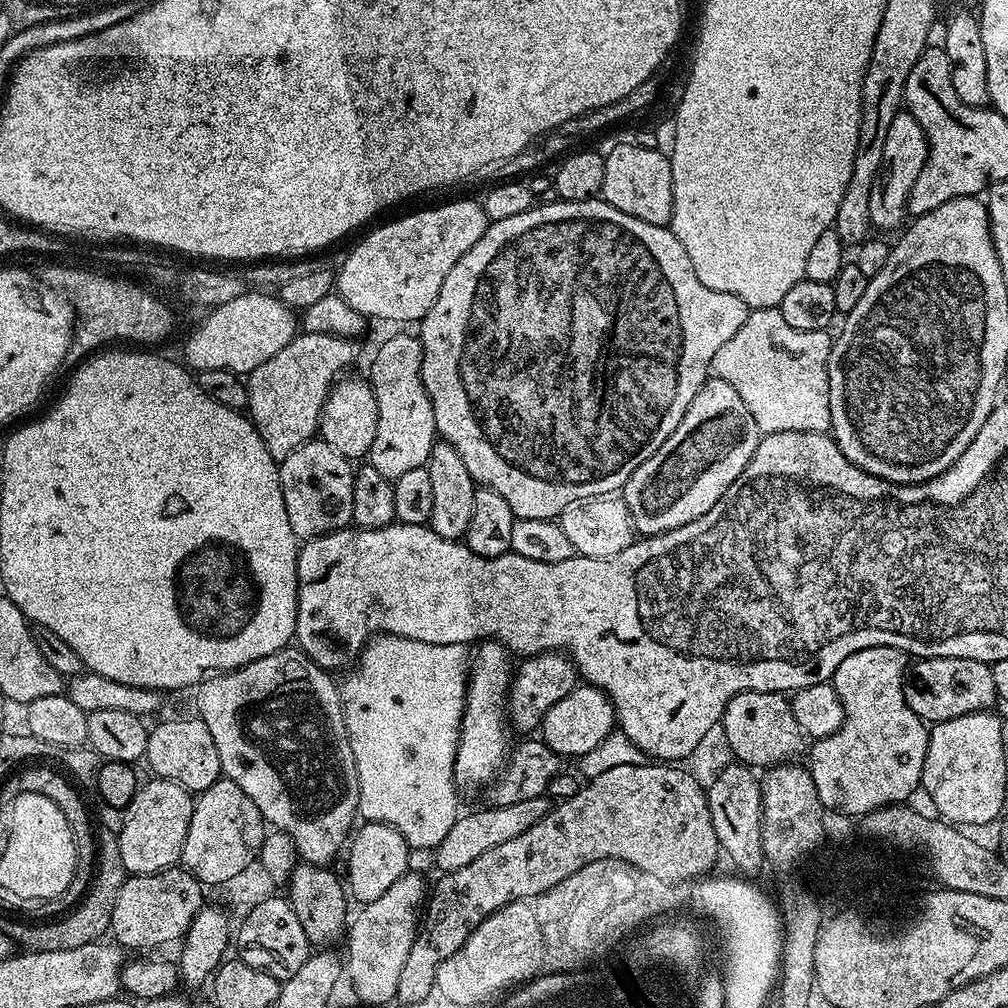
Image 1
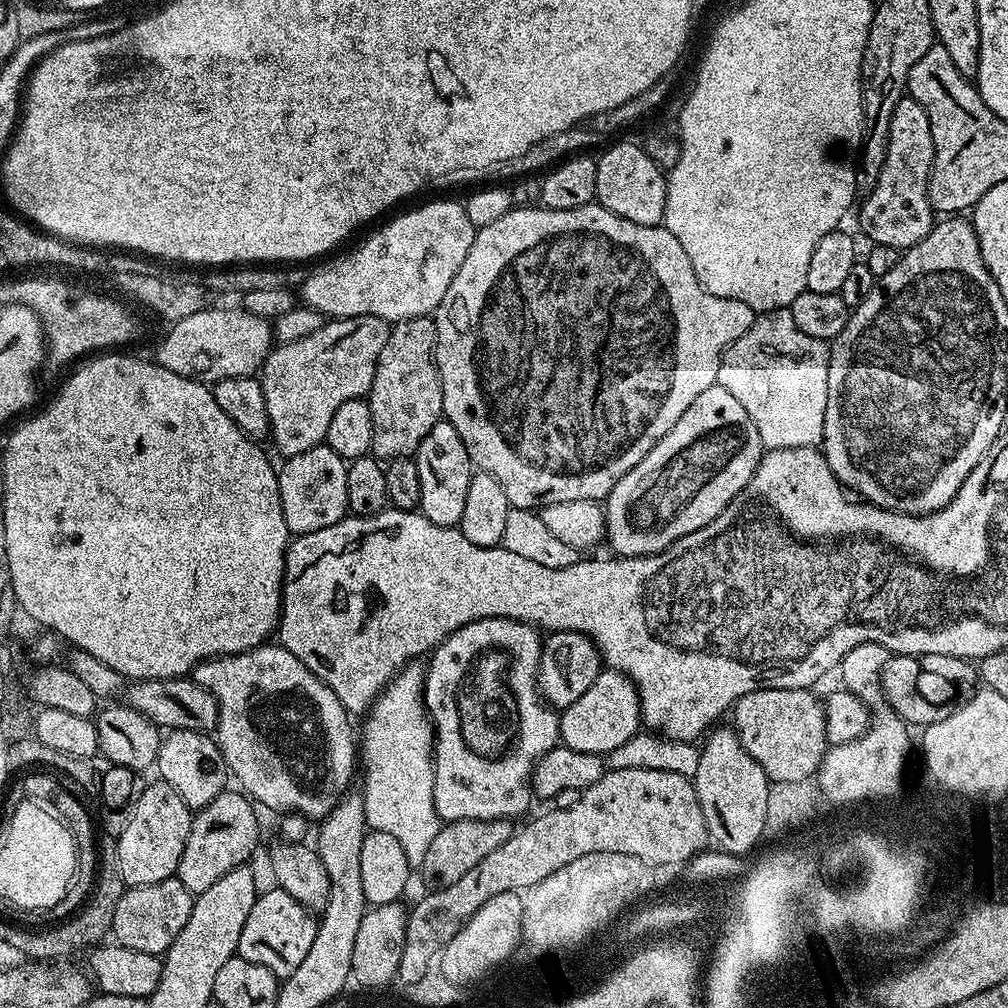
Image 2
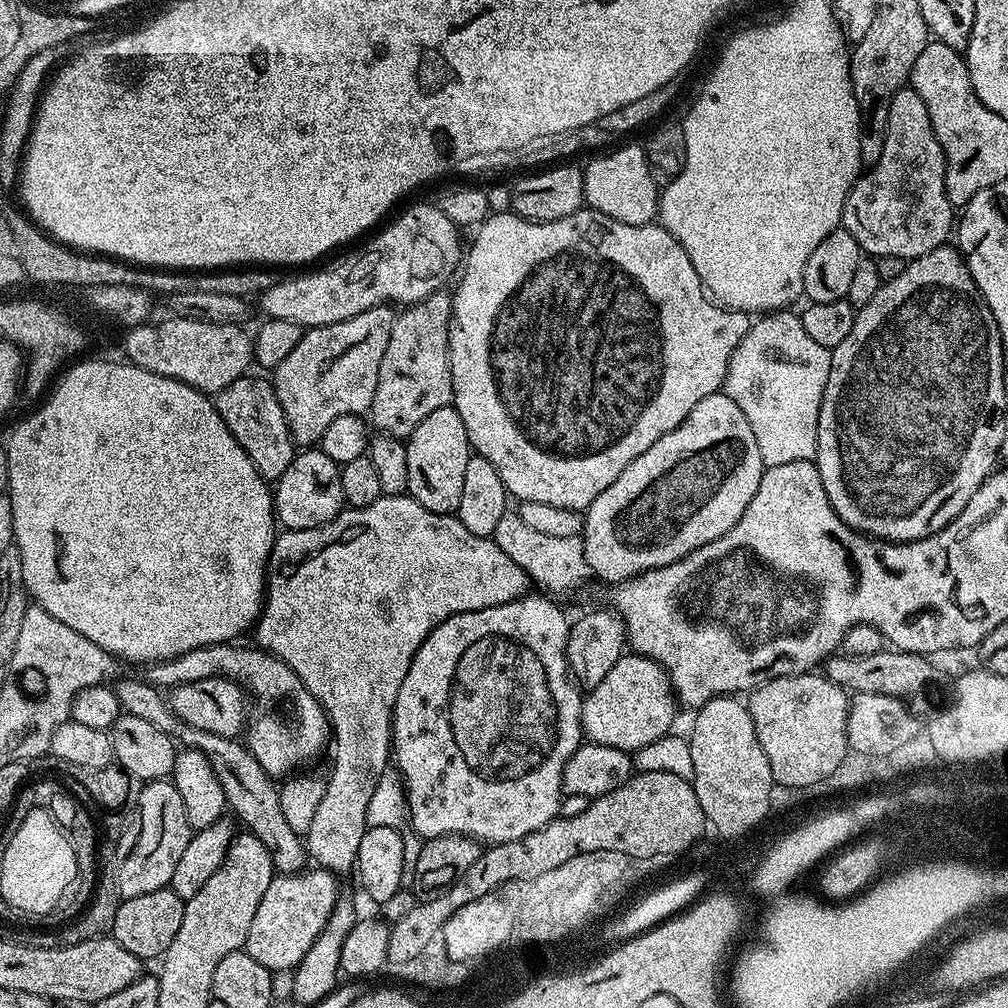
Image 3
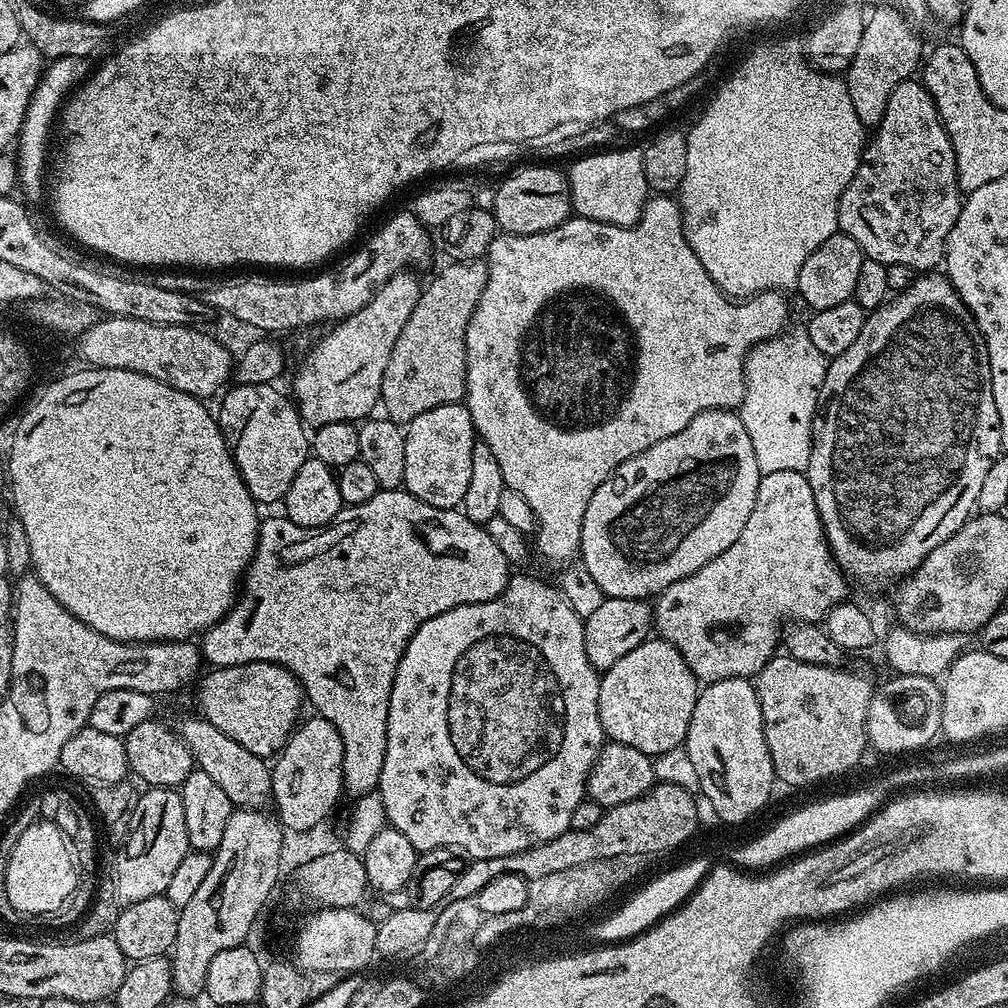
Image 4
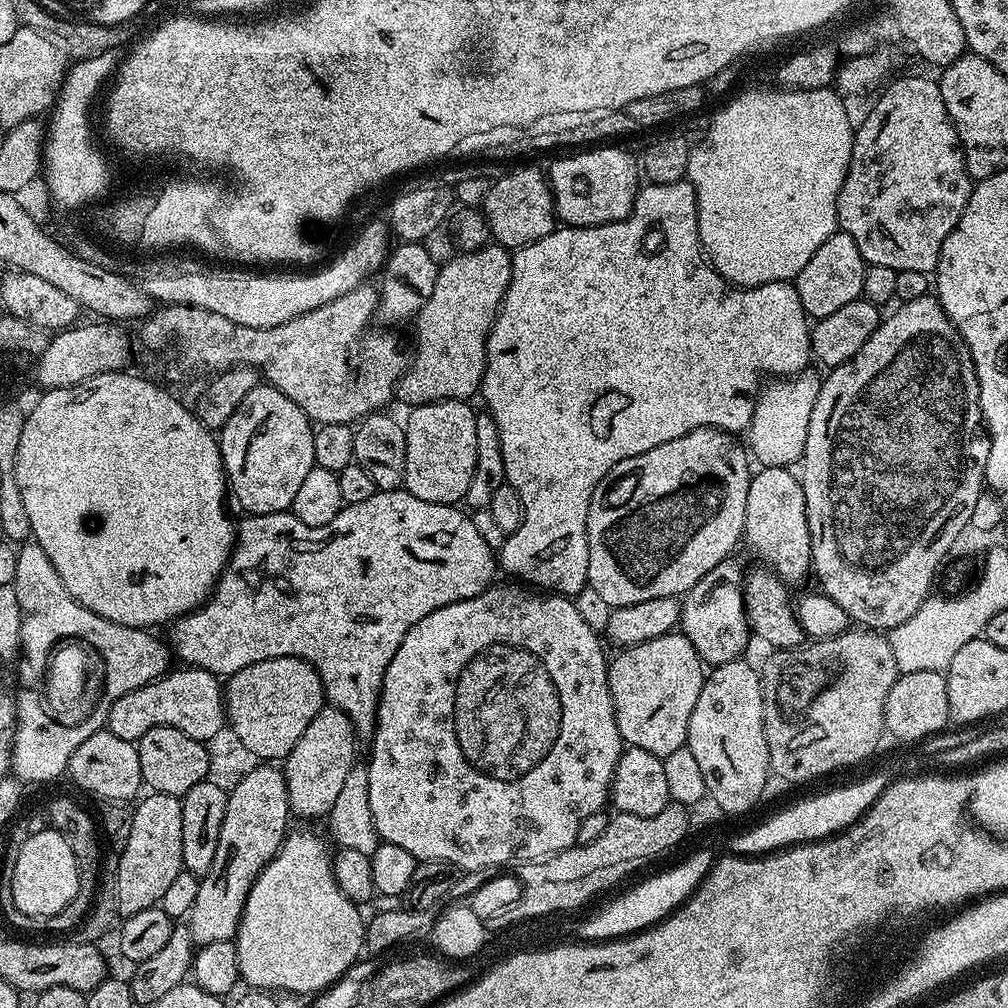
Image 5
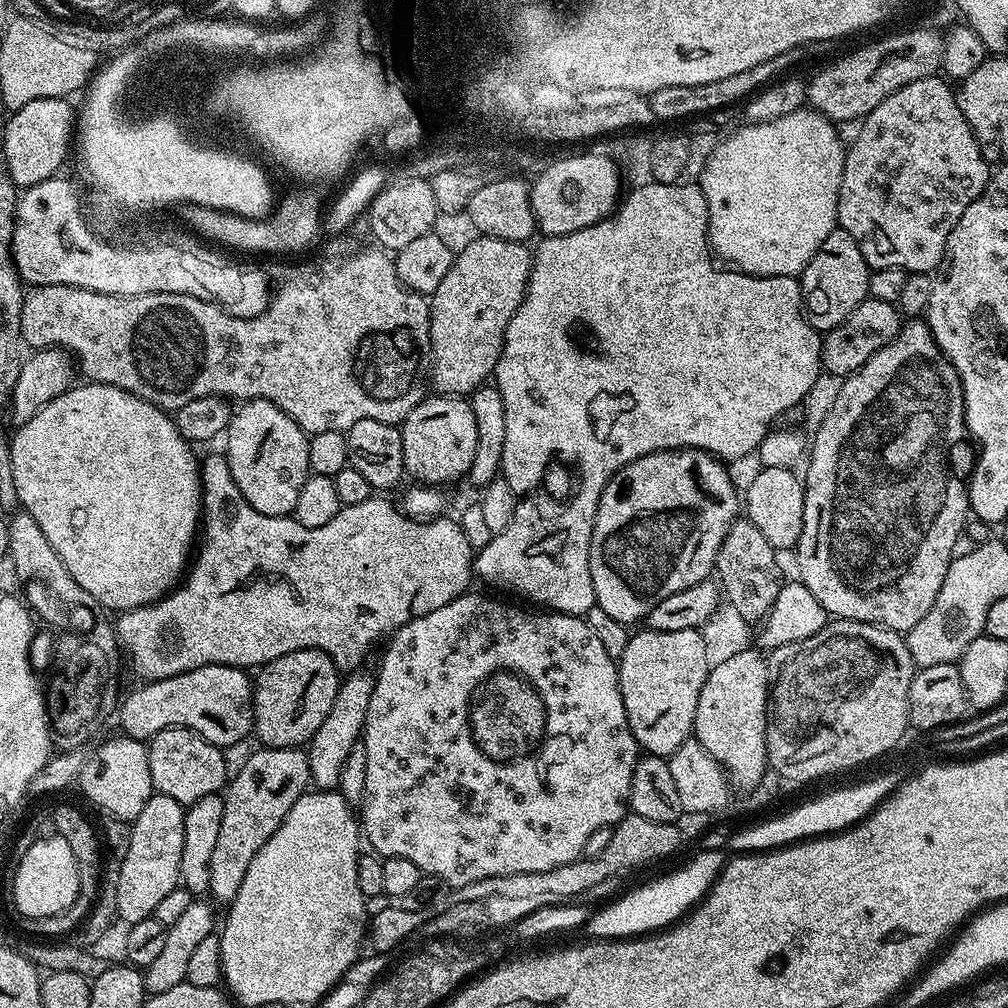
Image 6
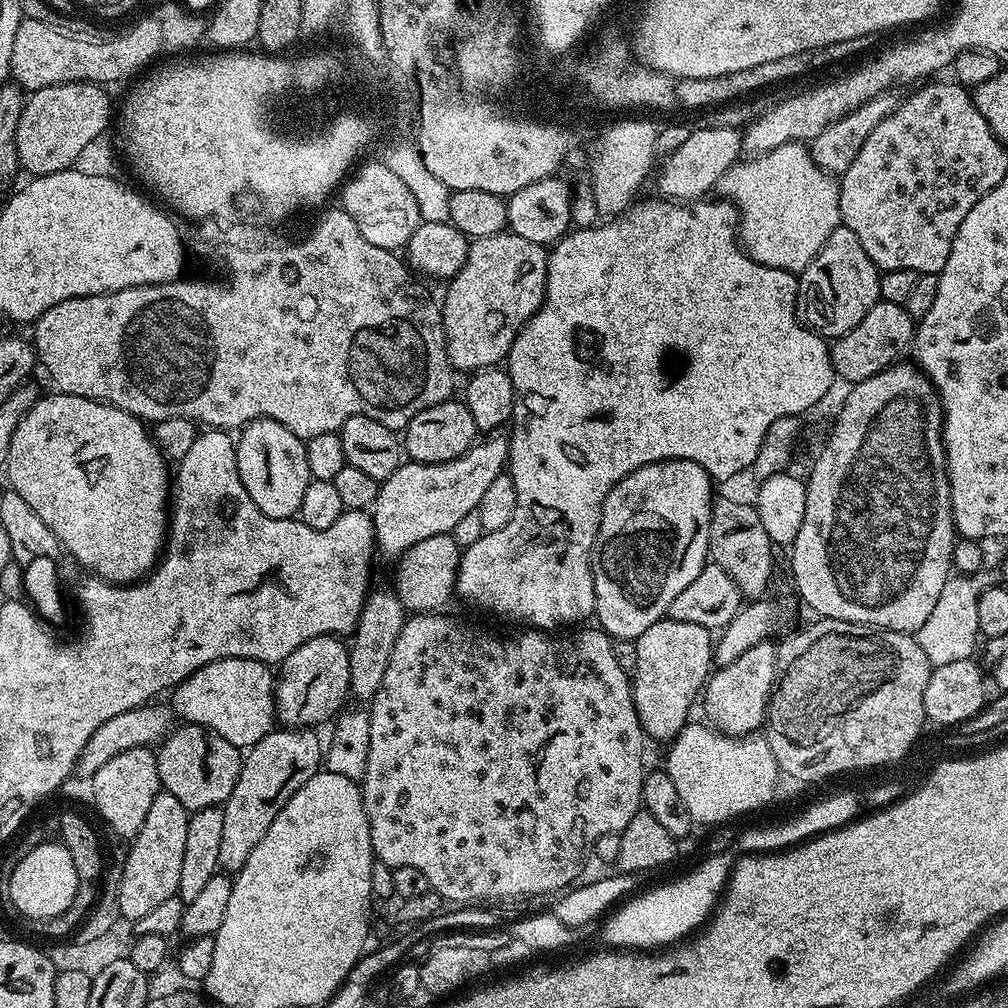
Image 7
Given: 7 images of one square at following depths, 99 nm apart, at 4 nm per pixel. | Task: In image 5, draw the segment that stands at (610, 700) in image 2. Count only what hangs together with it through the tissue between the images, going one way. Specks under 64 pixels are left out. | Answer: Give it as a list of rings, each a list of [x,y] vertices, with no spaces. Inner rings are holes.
[[[673,630],[665,636],[650,638],[650,642],[642,642],[615,654],[617,656],[611,657],[608,666],[608,689],[621,741],[634,748],[650,750],[650,754],[661,758],[685,747],[688,742],[690,714],[694,714],[694,702],[698,702],[698,694],[702,694],[706,675],[706,665],[694,650],[690,638],[686,638],[679,630]]]

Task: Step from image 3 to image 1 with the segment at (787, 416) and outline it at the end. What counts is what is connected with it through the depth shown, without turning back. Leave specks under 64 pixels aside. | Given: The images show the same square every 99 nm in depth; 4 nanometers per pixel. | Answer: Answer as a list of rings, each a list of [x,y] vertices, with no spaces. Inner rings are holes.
[[[753,308],[738,334],[714,354],[711,371],[715,379],[730,382],[742,394],[761,434],[828,432],[832,427],[828,359],[834,343],[828,335],[827,331],[794,330],[779,308]]]

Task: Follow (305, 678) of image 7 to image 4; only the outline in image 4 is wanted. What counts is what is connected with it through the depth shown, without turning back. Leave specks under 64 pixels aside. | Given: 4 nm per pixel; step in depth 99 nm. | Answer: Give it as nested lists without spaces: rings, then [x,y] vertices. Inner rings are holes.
[[[270,662],[212,668],[199,677],[195,688],[199,715],[239,746],[263,758],[275,757],[283,750],[301,719],[300,707],[306,704],[300,679],[289,668]]]

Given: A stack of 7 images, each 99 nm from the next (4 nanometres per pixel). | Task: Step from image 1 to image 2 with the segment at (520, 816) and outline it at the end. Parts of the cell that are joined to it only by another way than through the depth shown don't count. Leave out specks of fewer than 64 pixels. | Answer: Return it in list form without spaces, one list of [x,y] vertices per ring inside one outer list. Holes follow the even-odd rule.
[[[460,819],[447,821],[434,836],[430,847],[426,850],[426,855],[420,865],[420,871],[423,879],[430,888],[444,888],[446,885],[452,885],[466,871],[473,869],[474,866],[486,857],[492,854],[498,846],[508,842],[515,832],[515,825],[512,820],[504,819]]]

